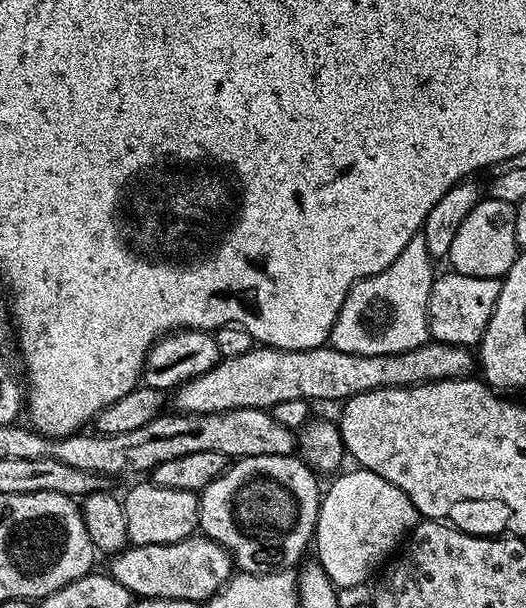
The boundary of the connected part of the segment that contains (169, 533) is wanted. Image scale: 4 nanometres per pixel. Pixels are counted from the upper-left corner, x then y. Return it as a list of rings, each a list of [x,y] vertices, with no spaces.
[[[136,481],[122,495],[126,513],[126,533],[132,545],[166,545],[174,541],[190,539],[200,526],[200,497],[195,491],[186,489],[162,489],[162,485],[151,481]]]

